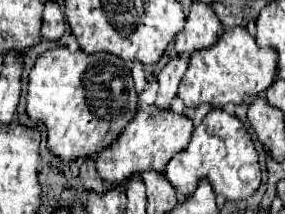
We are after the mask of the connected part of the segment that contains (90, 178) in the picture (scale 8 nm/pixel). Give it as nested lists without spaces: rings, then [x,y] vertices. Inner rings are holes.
[[[82,159],[80,161],[80,177],[84,183],[84,189],[94,189],[94,191],[102,191],[106,185],[102,181],[102,177],[96,171],[96,161],[94,159]]]

